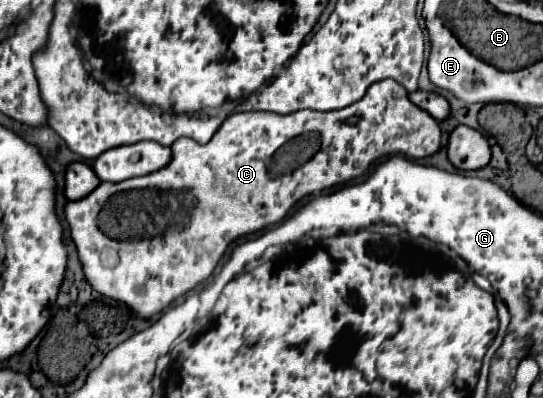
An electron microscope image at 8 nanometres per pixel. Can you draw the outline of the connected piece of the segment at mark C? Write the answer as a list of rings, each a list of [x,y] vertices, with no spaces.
[[[386,79],[386,81],[378,81],[378,83],[370,85],[370,91],[366,91],[366,95],[358,103],[354,103],[350,107],[344,107],[344,109],[338,109],[338,111],[320,113],[320,111],[302,109],[302,111],[296,111],[294,115],[276,115],[276,113],[270,113],[270,111],[252,111],[252,113],[246,113],[246,115],[230,115],[230,119],[226,119],[226,123],[222,123],[222,127],[214,133],[214,137],[206,145],[194,143],[194,139],[178,139],[178,143],[174,143],[174,147],[172,147],[172,161],[166,167],[162,167],[160,171],[150,173],[146,177],[134,177],[134,179],[126,179],[122,183],[100,183],[84,199],[66,203],[64,215],[68,219],[70,239],[76,245],[80,265],[82,265],[84,277],[90,283],[90,287],[96,293],[100,293],[102,297],[108,297],[108,299],[114,299],[118,303],[128,305],[142,319],[150,319],[152,315],[164,311],[174,299],[178,299],[180,295],[186,295],[196,285],[206,281],[212,275],[212,271],[216,269],[218,261],[222,259],[222,255],[226,253],[226,249],[230,247],[232,241],[243,235],[256,233],[256,231],[260,231],[264,227],[270,227],[274,223],[280,223],[282,219],[286,218],[292,207],[300,199],[304,199],[306,195],[320,193],[324,189],[332,189],[332,187],[338,187],[338,185],[346,185],[348,181],[362,177],[370,169],[370,165],[374,161],[382,159],[382,157],[390,157],[390,155],[404,155],[404,157],[410,157],[410,159],[430,157],[440,149],[440,141],[442,141],[442,131],[440,131],[438,121],[430,113],[426,113],[420,107],[416,107],[414,103],[410,103],[408,91],[400,83],[394,83],[392,79]]]

